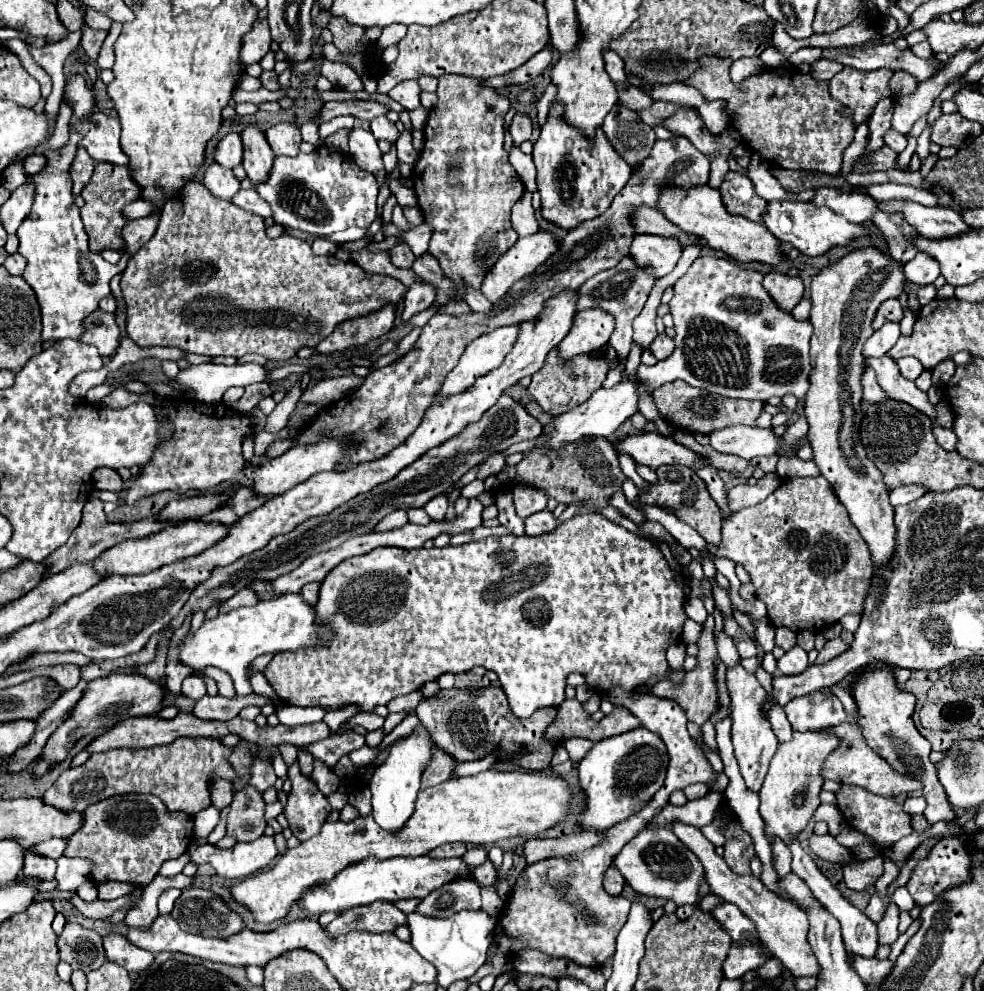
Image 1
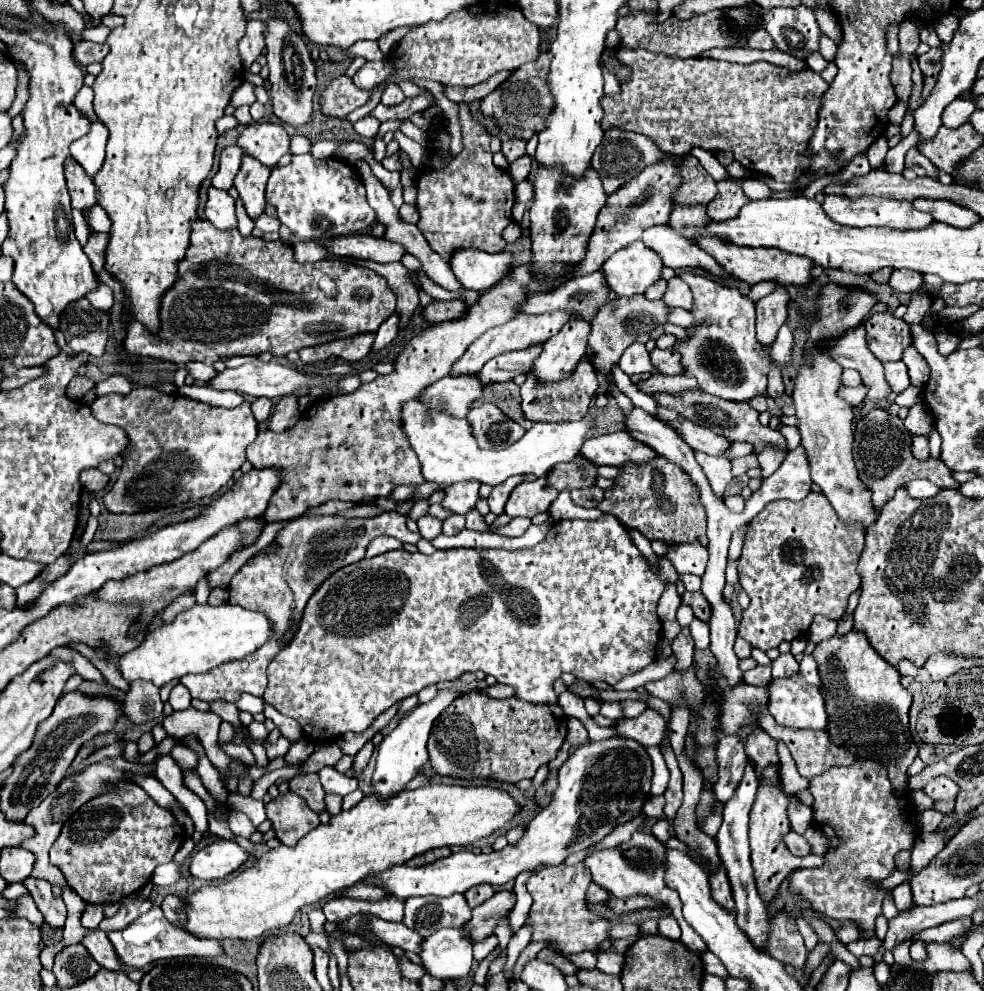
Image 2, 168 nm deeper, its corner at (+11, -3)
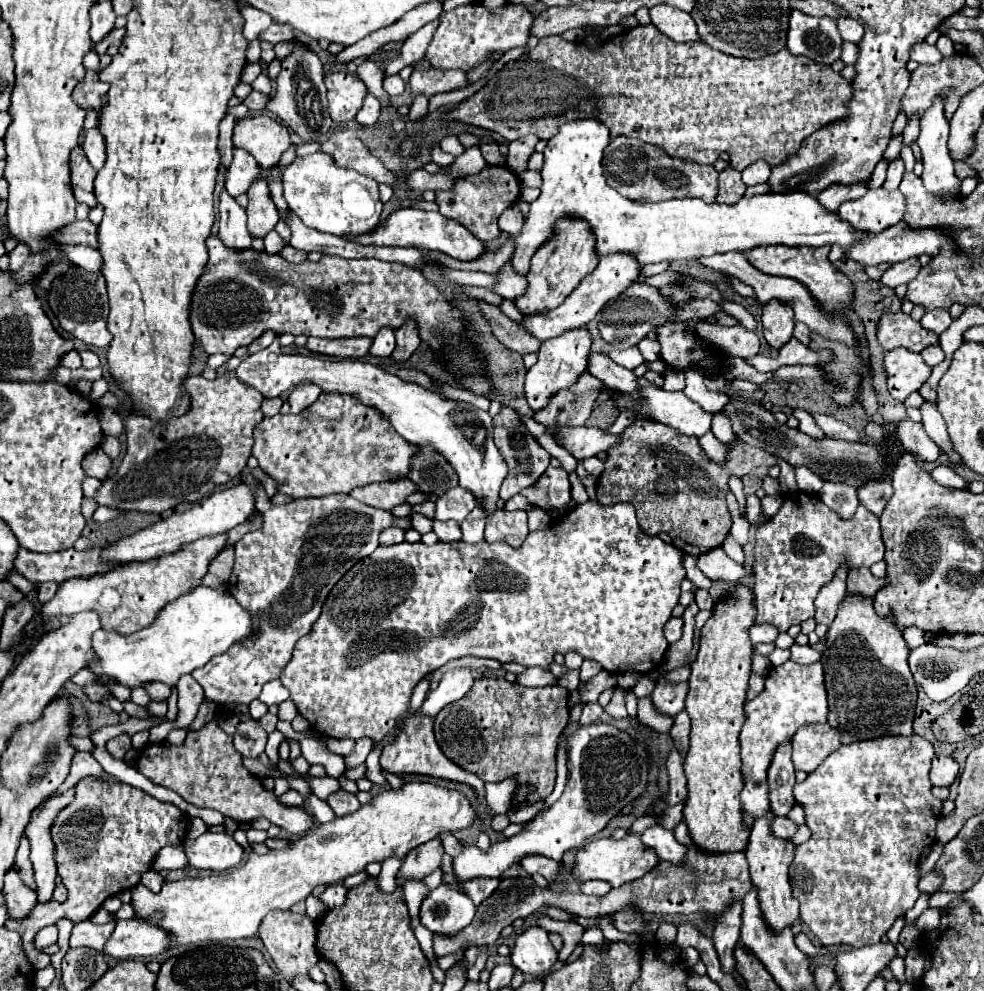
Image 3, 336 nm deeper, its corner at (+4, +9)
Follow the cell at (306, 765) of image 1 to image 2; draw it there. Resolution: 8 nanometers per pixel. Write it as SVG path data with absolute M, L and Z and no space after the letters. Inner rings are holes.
M317 774L293 776L293 778L289 780L289 790L295 792L297 796L301 796L313 812L317 812L317 814L327 812L327 806L325 806L325 802L323 802L325 792L323 792L323 786L321 786Z

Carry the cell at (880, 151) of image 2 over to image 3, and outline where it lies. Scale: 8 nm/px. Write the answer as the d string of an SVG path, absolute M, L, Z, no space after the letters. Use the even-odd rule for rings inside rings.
M882 158L880 164L876 164L874 172L872 172L872 178L870 178L870 188L876 188L876 186L882 186L884 180L886 180L886 170L888 170L888 162Z

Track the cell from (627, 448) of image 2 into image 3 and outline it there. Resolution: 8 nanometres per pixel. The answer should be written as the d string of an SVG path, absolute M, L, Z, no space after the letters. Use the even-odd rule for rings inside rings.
M568 426L560 428L560 444L574 456L574 458L590 458L620 442L620 436L614 436L602 428L590 426Z

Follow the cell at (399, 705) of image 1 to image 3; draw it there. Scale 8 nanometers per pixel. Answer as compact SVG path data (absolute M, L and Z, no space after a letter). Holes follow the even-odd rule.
M526 668L522 674L518 674L516 678L522 686L546 686L546 684L554 684L556 678L542 670L542 668Z

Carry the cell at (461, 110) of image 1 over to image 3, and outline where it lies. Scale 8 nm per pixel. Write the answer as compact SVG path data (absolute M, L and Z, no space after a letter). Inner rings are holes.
M486 164L486 168L482 168L478 174L454 180L454 186L450 190L436 192L436 204L442 216L460 222L482 242L490 242L502 234L498 228L498 218L506 208L510 208L518 200L518 196L520 196L518 176L506 166Z

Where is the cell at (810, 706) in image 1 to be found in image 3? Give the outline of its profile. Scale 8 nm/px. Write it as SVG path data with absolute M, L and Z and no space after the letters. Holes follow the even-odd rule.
M788 660L772 668L770 674L766 676L764 692L744 704L744 714L746 714L746 722L740 730L744 788L740 792L740 800L742 800L742 810L758 818L770 810L766 770L768 770L768 764L772 760L776 746L782 744L784 740L790 740L794 732L804 724L826 722L828 700L826 700L822 664L816 662L816 664L800 666Z

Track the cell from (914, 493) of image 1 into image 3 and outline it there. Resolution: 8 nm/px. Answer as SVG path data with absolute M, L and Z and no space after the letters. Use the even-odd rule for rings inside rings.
M936 466L930 476L940 484L940 486L948 486L948 488L960 488L960 476L952 470L952 468L944 468L944 466Z

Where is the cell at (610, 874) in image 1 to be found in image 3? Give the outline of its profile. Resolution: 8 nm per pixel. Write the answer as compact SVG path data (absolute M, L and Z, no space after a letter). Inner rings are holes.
M588 880L588 882L584 882L582 884L582 892L584 894L594 894L594 896L604 896L604 894L608 894L612 890L612 886L610 884L604 884L604 882L596 882L596 880Z

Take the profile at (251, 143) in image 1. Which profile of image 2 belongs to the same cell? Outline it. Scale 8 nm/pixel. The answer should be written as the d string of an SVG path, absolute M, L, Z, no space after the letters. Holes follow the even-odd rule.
M243 156L241 170L235 178L235 188L239 190L239 198L243 200L245 212L251 220L257 220L257 216L265 210L265 186L269 178L269 168L263 164L257 164L257 160L249 160Z

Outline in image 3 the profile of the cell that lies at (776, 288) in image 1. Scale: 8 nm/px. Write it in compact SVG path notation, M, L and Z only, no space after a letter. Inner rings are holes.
M770 300L762 304L762 332L772 348L784 346L794 330L794 312L790 306L780 304L780 300Z

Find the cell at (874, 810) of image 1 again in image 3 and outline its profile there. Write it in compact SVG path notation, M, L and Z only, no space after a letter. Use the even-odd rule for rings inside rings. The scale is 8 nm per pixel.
M914 734L912 738L904 738L904 736L884 736L878 740L864 740L864 742L852 742L848 746L840 746L836 752L832 752L814 772L808 774L808 778L802 784L794 786L794 798L804 806L806 810L806 824L812 830L812 838L804 844L800 844L796 848L792 866L790 866L790 884L792 884L792 894L794 898L798 898L800 902L800 918L808 924L808 928L812 930L812 934L824 944L850 944L854 948L864 946L864 944L876 944L880 942L880 938L890 930L892 922L904 914L906 910L910 910L916 902L916 898L920 896L916 884L920 880L918 876L918 858L920 852L934 844L936 840L936 822L942 810L942 800L934 798L930 794L932 782L928 778L930 772L930 762L934 758L934 748L928 740L924 740L922 736Z

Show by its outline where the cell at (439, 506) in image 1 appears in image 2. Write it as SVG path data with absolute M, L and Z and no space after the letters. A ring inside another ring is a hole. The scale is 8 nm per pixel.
M425 514L423 518L417 520L417 524L419 524L421 536L423 536L425 540L429 540L429 542L441 534L441 520L437 520L437 518L433 518L433 516L427 516L427 514Z

